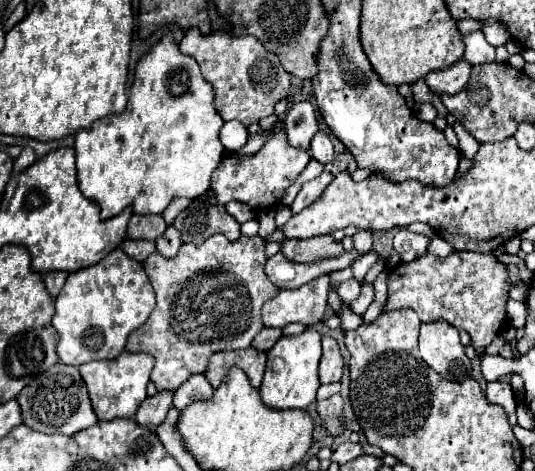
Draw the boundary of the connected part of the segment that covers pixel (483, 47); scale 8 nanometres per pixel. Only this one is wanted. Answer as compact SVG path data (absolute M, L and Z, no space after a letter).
M482 31L466 33L462 39L464 39L464 45L466 45L464 59L466 59L470 65L494 61L494 51L496 51L496 49L484 39L484 33L482 33Z

